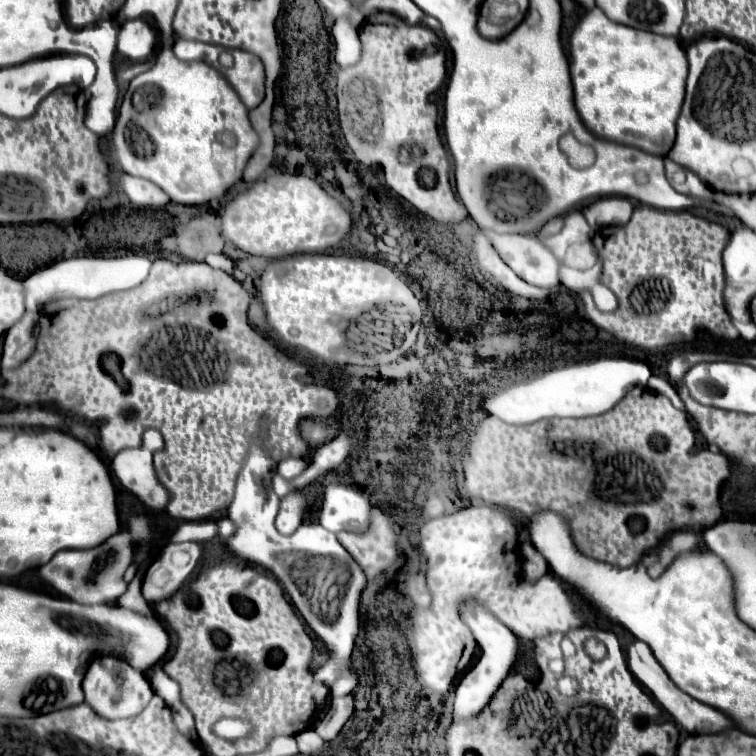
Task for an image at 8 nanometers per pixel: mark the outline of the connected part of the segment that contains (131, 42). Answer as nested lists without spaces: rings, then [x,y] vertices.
[[[128,20],[120,26],[118,52],[134,62],[146,60],[154,52],[154,28],[144,20]]]

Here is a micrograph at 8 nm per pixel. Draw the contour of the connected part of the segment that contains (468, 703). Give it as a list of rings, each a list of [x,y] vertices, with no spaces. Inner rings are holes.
[[[474,598],[460,604],[460,618],[470,628],[478,646],[482,648],[482,654],[480,654],[478,662],[460,678],[460,682],[456,686],[454,718],[470,718],[470,716],[478,714],[490,702],[492,694],[498,690],[502,680],[512,670],[516,654],[518,654],[518,638],[484,604],[480,604]]]

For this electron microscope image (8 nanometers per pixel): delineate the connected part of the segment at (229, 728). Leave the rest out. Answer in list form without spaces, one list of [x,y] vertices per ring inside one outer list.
[[[220,718],[214,724],[214,734],[226,740],[240,740],[248,738],[254,732],[254,726],[242,718]]]

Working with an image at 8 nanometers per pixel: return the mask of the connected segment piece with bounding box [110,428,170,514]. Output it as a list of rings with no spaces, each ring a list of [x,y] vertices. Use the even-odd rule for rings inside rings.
[[[158,430],[144,432],[144,444],[136,450],[122,450],[112,460],[112,472],[124,488],[134,492],[152,512],[162,514],[168,502],[168,490],[164,490],[152,468],[152,456],[164,446],[164,438]]]

